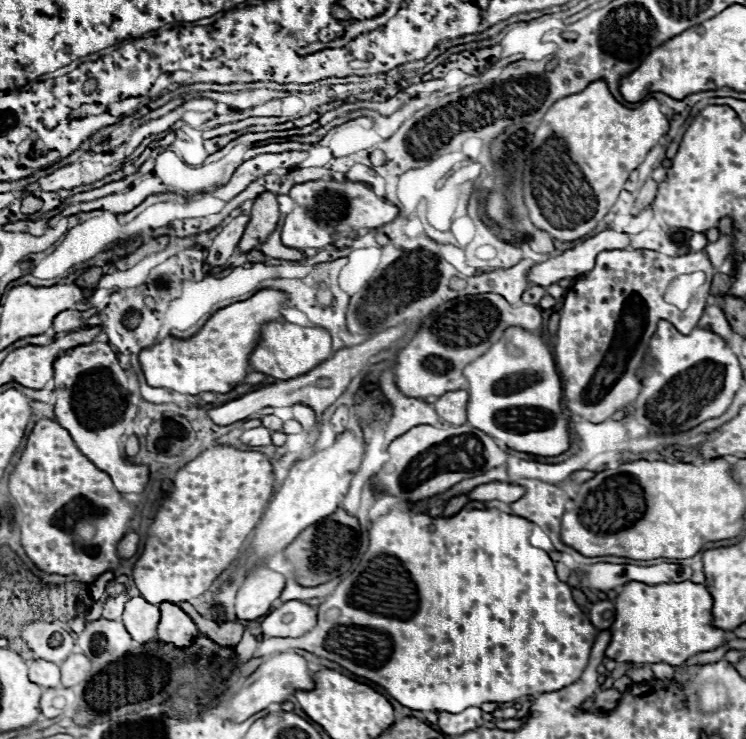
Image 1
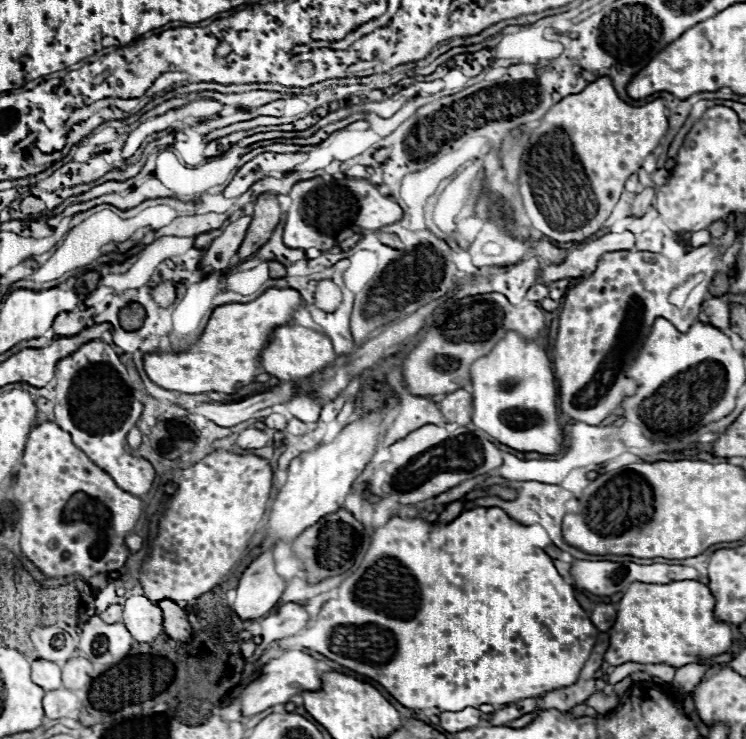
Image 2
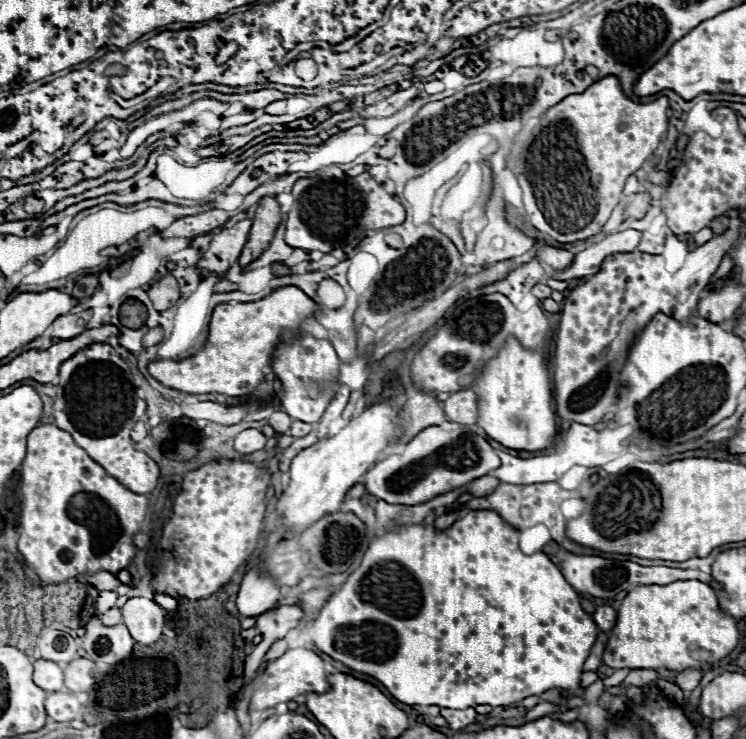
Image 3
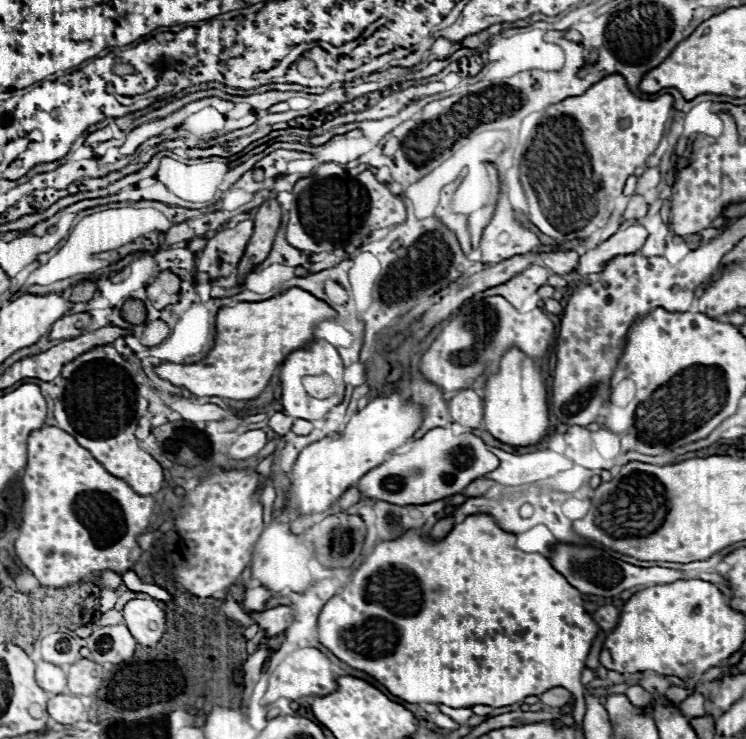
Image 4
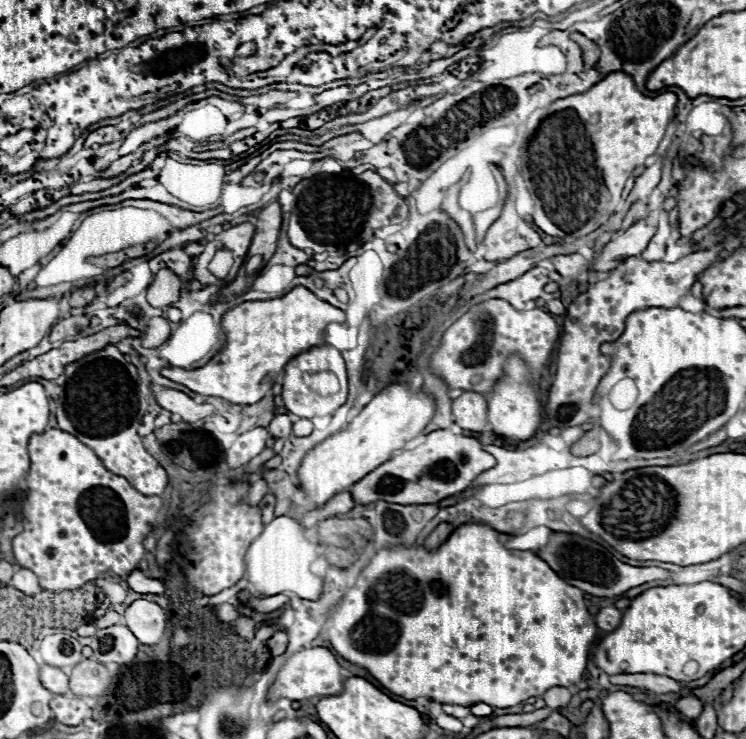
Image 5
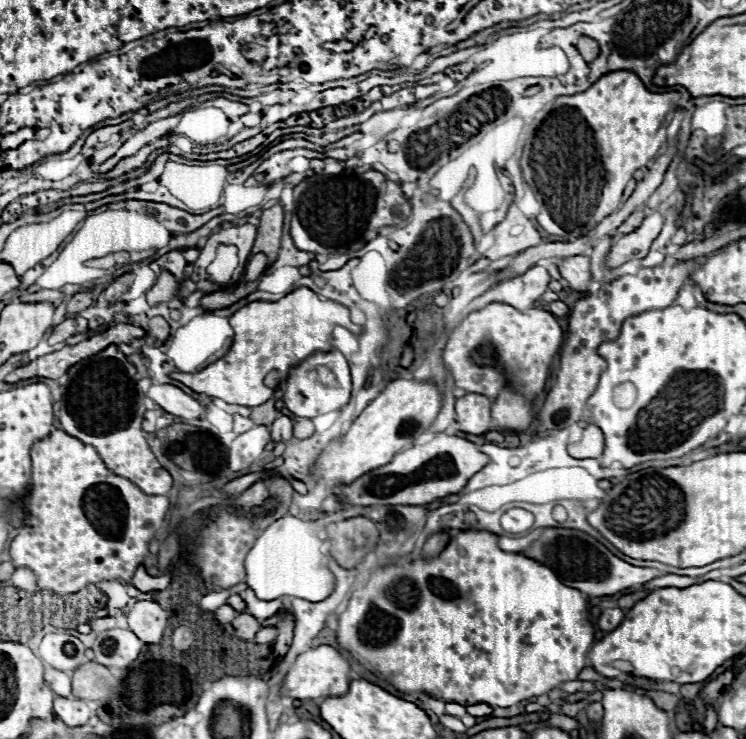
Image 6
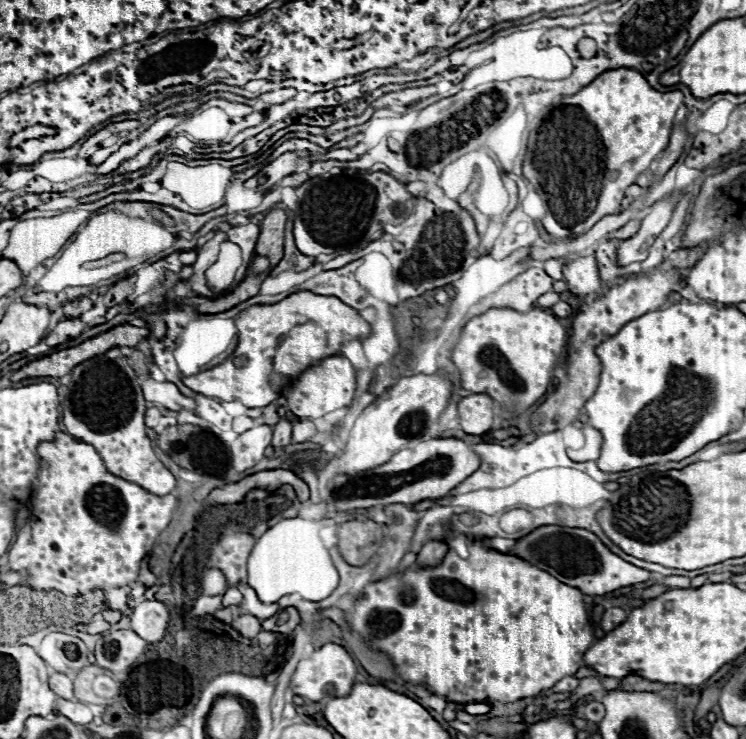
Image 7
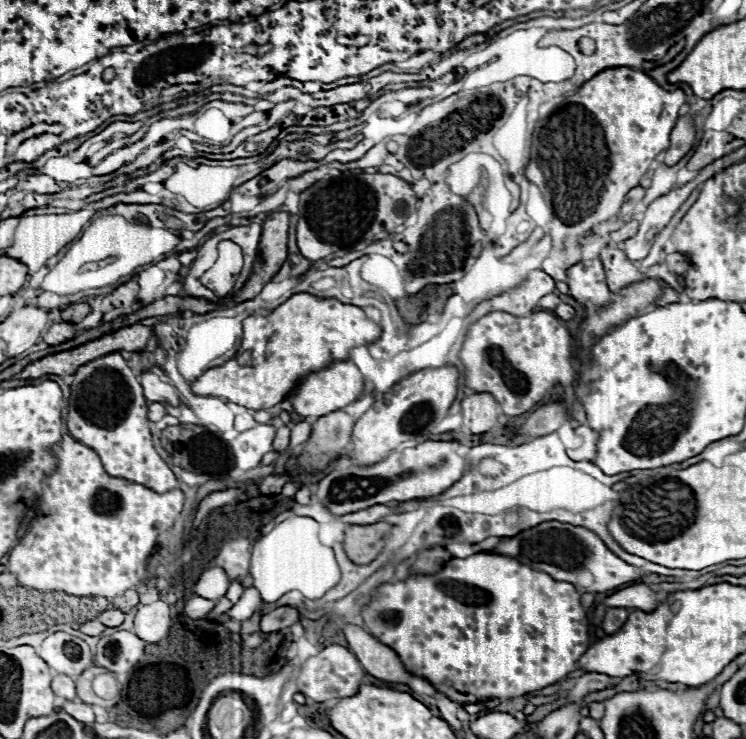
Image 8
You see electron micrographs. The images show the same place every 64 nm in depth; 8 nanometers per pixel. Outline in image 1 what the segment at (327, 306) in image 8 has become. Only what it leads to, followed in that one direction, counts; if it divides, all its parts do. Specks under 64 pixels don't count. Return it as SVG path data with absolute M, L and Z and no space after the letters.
M260 290L244 302L230 304L208 318L208 322L188 340L166 336L152 346L144 348L138 356L146 382L156 388L170 388L180 394L202 394L216 392L224 394L234 386L242 384L248 368L248 356L260 340L260 328L266 322L282 320L280 308L286 302L286 294L278 290Z

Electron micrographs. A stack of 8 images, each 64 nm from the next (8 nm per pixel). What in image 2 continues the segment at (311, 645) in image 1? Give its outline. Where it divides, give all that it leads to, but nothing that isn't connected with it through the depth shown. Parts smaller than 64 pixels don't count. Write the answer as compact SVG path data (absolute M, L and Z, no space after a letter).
M474 508L462 512L452 524L440 524L440 522L426 522L420 518L400 518L392 516L384 526L378 526L372 534L372 544L358 566L358 570L348 576L340 586L332 600L324 602L320 608L318 618L296 638L298 646L310 648L314 652L320 652L322 656L358 672L364 674L376 682L380 682L402 706L406 708L440 708L442 712L460 712L468 706L478 708L482 704L502 706L502 704L514 704L522 698L538 698L546 692L572 686L582 666L586 664L598 636L598 628L590 622L588 614L580 608L580 604L574 598L574 588L562 580L562 576L556 572L552 558L542 548L528 548L526 546L526 528L524 524L512 520L504 510L500 508Z

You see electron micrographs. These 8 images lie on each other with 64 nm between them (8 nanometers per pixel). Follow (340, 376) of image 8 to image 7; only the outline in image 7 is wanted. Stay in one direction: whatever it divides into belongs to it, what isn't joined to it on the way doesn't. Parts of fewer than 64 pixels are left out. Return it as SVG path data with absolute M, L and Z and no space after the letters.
M328 356L328 360L320 360L320 364L312 364L306 368L288 388L286 400L288 408L298 418L320 418L332 410L344 408L352 402L356 390L356 376L352 364L344 356Z

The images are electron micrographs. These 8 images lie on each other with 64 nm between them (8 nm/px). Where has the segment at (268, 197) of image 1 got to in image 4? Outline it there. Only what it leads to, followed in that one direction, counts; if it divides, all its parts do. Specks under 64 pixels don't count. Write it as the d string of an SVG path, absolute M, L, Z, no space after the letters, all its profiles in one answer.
M270 198L258 208L254 216L254 232L238 264L240 278L244 278L254 264L264 262L268 252L272 250L272 242L278 232L278 226L280 226L280 204L274 198Z

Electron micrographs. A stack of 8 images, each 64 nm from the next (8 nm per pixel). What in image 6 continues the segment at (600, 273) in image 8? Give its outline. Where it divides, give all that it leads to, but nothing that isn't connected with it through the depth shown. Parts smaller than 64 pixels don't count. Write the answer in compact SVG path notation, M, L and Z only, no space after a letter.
M570 256L558 260L558 270L564 280L570 282L570 288L584 292L588 290L588 284L592 280L590 276L590 258L588 256Z

